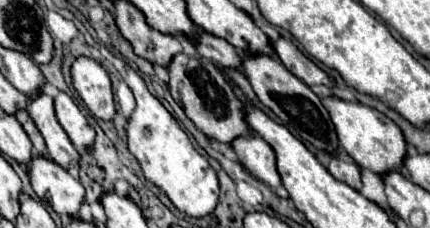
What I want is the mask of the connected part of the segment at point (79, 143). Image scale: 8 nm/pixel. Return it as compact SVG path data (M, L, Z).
M59 92L55 96L55 114L63 130L67 132L69 140L75 144L77 150L87 148L95 140L95 130L87 124L85 116L79 112L77 104L71 100L69 94Z

